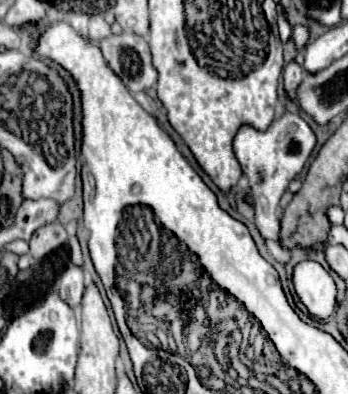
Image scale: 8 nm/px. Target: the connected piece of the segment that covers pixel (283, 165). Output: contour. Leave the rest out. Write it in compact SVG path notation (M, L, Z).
M283 112L267 130L257 130L251 124L243 124L237 130L233 138L235 158L241 164L243 176L249 180L249 188L255 198L255 224L265 240L279 240L279 200L289 182L303 170L313 148L315 134L299 112Z

